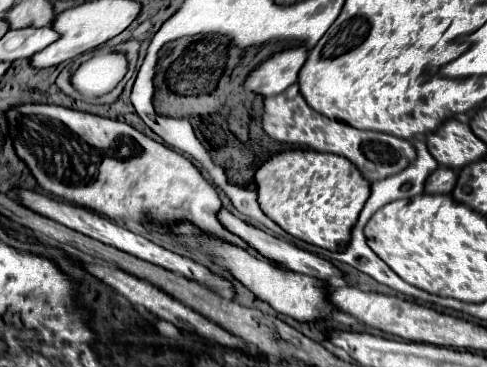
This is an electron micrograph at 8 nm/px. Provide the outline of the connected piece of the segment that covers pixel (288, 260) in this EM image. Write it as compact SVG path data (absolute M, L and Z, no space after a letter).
M228 209L218 211L218 221L222 223L222 227L226 227L226 231L240 237L258 255L262 255L264 259L270 259L290 271L314 275L318 279L330 279L330 277L342 275L332 263L328 263L328 261L320 259L318 255L312 255L304 249L298 249L296 245L292 245L288 241L276 239L274 235L270 235L258 227L244 223L242 219L234 217Z

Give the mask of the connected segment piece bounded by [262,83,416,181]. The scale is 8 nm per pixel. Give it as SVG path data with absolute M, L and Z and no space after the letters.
M290 85L280 95L264 99L264 115L262 115L262 127L268 137L280 143L292 143L292 145L306 145L316 151L326 151L334 155L342 155L350 159L358 167L358 171L368 181L378 181L390 175L396 175L404 167L408 167L416 159L416 149L410 141L388 135L388 133L376 133L376 131L360 131L346 123L328 119L314 109L308 107L304 97L298 91L298 85Z

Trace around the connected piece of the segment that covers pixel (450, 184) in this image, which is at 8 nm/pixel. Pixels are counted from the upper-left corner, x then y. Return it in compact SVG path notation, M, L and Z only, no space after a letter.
M438 167L430 177L426 179L426 193L440 193L440 195L450 195L456 183L456 173L448 167Z

